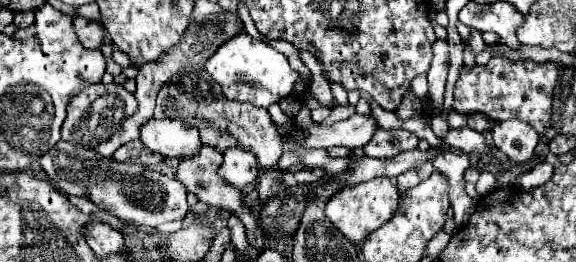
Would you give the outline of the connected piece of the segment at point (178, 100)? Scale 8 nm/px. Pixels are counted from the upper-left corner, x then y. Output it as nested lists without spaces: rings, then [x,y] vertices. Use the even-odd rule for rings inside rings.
[[[192,67],[190,71],[180,71],[172,81],[166,81],[158,93],[156,99],[156,111],[154,119],[180,119],[184,123],[190,123],[192,127],[200,129],[200,135],[204,137],[204,143],[210,147],[216,147],[218,151],[226,151],[230,147],[242,147],[246,151],[252,151],[258,159],[258,169],[270,169],[268,173],[260,175],[260,203],[266,201],[272,193],[286,189],[284,183],[278,181],[278,171],[274,171],[280,155],[282,155],[282,137],[276,131],[268,109],[256,107],[246,101],[228,99],[222,93],[222,87],[208,77],[204,67]]]

